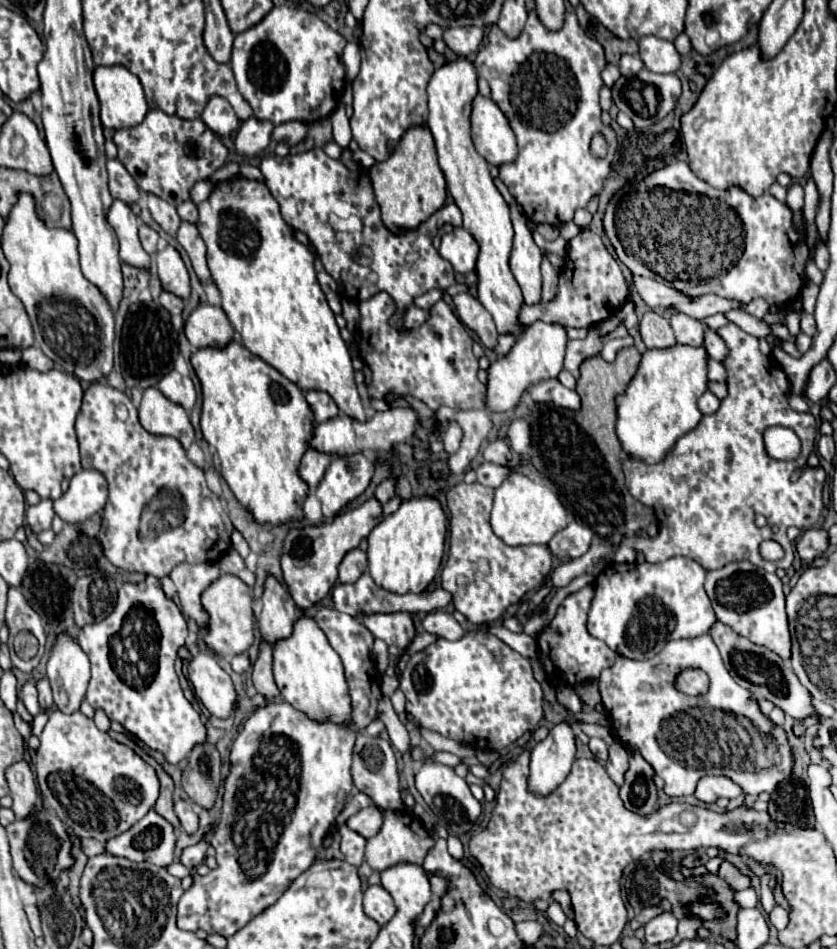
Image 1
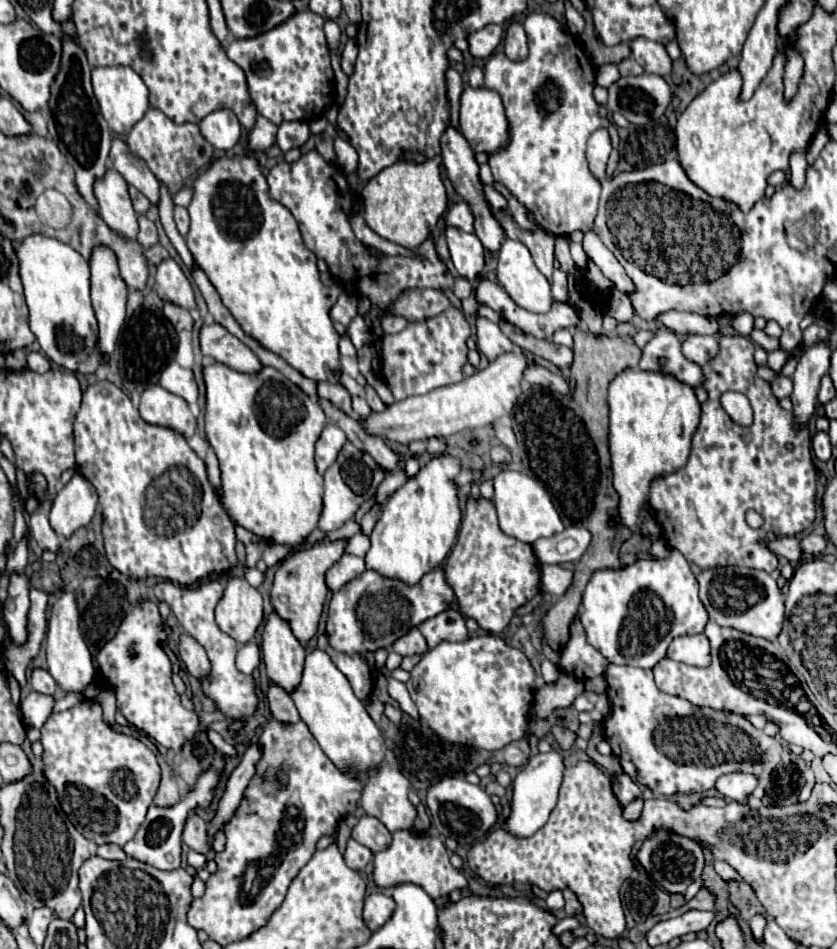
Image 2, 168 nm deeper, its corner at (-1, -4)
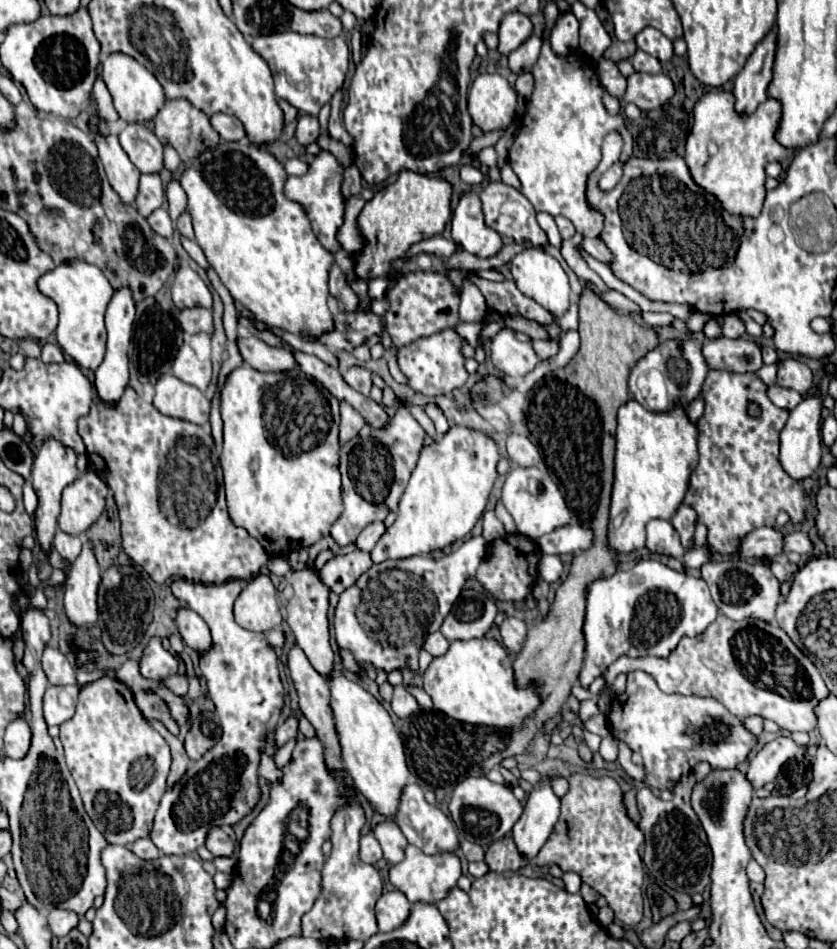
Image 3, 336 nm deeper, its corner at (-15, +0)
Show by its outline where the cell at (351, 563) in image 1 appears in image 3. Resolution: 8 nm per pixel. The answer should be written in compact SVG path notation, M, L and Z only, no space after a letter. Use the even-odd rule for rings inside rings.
M352 551L348 555L336 555L326 561L326 565L318 571L320 581L334 593L342 593L356 579L372 567L372 559L364 551Z

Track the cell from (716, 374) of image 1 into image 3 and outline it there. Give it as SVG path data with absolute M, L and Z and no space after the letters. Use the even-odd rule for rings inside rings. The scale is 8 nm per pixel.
M718 337L714 341L704 341L704 359L710 369L748 373L764 365L760 347L752 339L726 339Z

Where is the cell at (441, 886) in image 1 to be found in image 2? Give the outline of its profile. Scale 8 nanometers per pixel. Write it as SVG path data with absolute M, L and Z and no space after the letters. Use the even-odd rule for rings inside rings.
M396 831L386 851L374 855L374 881L378 887L394 887L400 883L420 885L432 899L446 897L454 889L466 889L466 877L450 865L450 853L444 843L432 835L416 835L414 831Z

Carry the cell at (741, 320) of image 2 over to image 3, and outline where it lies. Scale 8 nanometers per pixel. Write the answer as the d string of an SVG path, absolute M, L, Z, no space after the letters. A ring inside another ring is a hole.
M726 315L724 317L724 325L722 325L722 335L728 339L738 339L738 337L746 337L746 327L738 317Z

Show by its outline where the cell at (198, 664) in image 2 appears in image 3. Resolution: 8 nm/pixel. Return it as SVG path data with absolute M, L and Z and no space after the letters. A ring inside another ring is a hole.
M180 607L176 611L176 627L184 639L186 645L190 645L192 649L196 651L206 651L212 643L210 639L210 631L208 631L208 625L204 623L204 619L192 611L190 607Z

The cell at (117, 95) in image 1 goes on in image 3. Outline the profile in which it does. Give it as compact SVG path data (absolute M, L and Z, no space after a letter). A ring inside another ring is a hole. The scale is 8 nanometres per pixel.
M110 53L102 63L102 79L114 99L114 107L116 107L120 119L124 119L128 123L144 123L144 121L152 119L166 101L158 79L130 55Z

